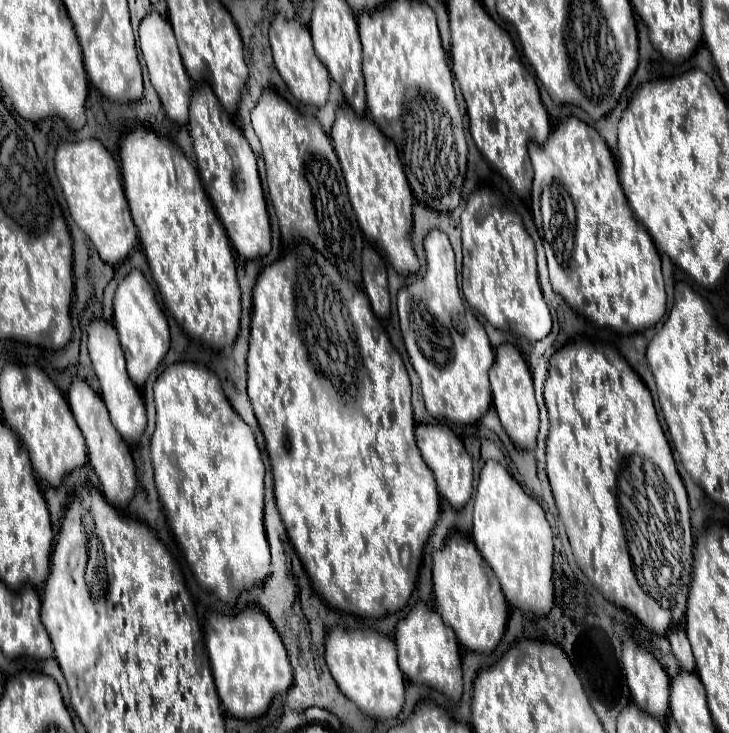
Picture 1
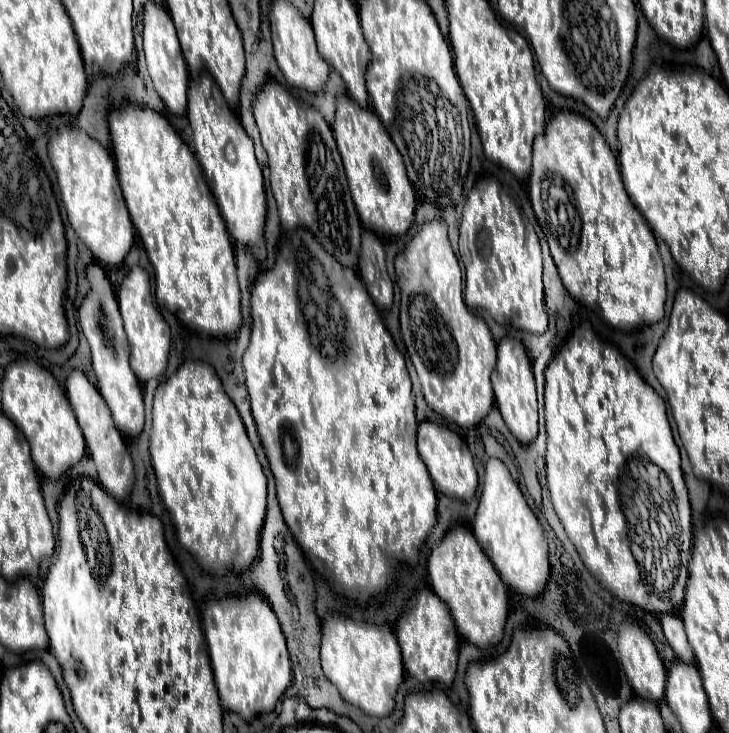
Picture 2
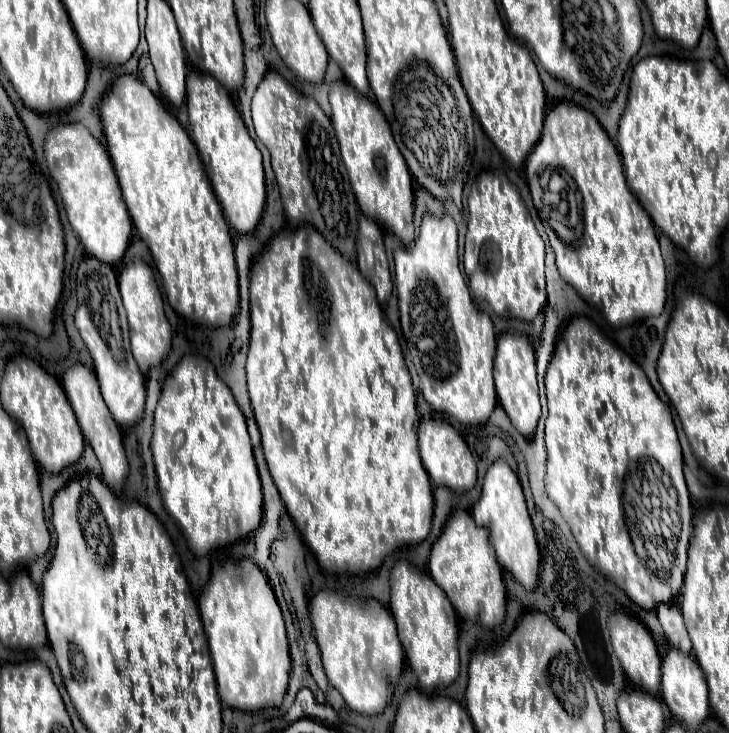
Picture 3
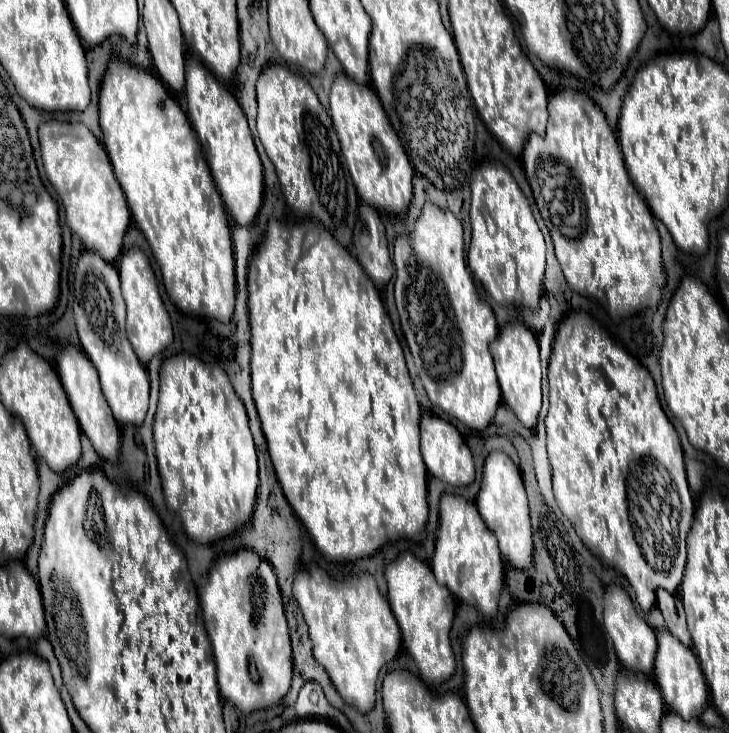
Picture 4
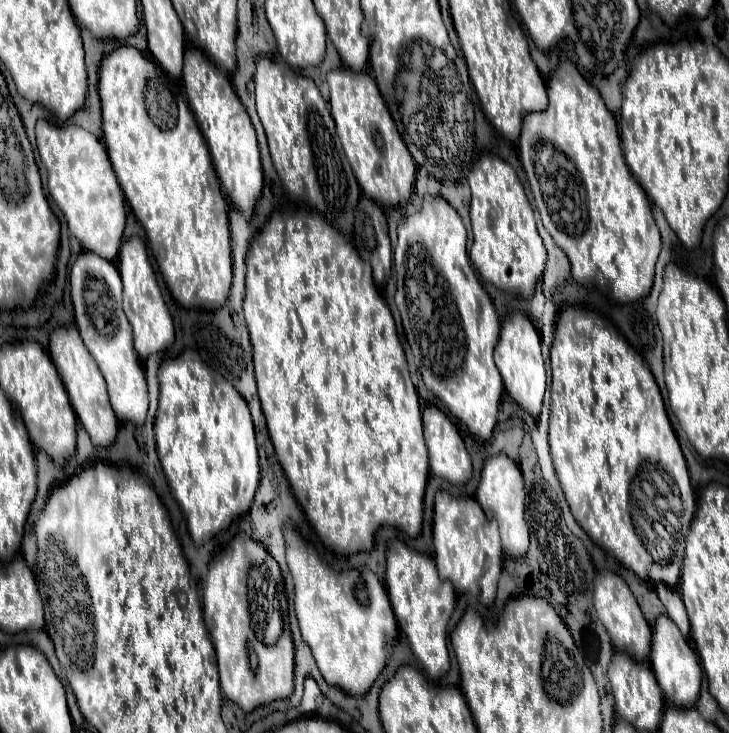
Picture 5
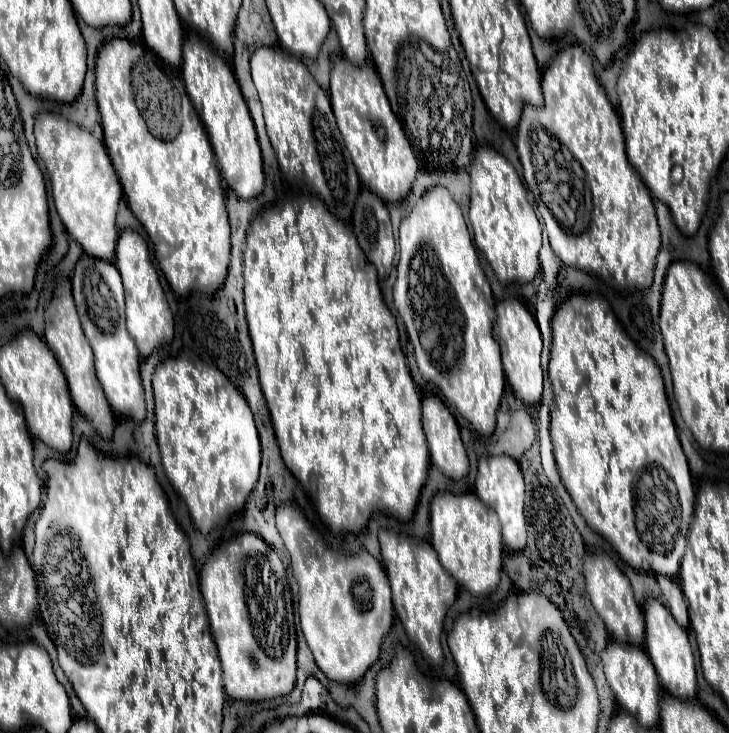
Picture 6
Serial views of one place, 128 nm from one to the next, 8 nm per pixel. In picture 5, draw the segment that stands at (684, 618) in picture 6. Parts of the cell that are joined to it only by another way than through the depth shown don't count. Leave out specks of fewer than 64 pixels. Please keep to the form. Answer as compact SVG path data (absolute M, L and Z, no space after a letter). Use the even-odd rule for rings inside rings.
M656 584L656 594L662 600L662 604L668 610L668 618L680 628L680 632L684 634L684 638L690 636L690 624L688 624L688 616L686 616L686 608L684 602L680 598L680 594L664 584Z

